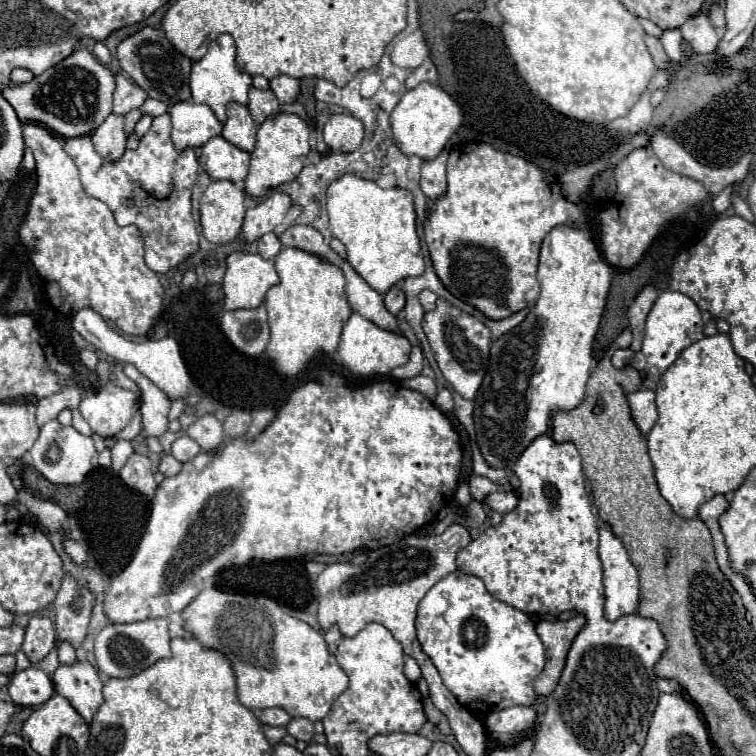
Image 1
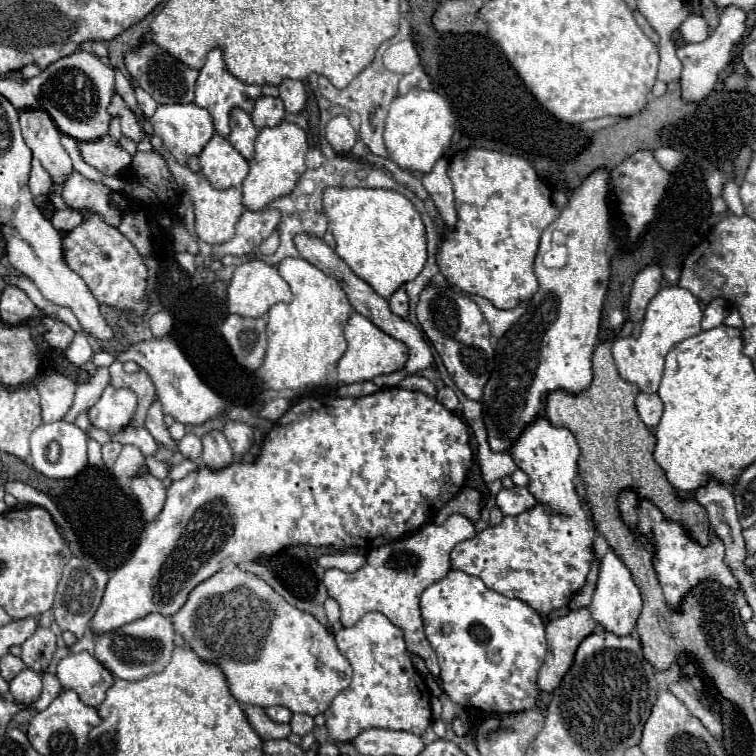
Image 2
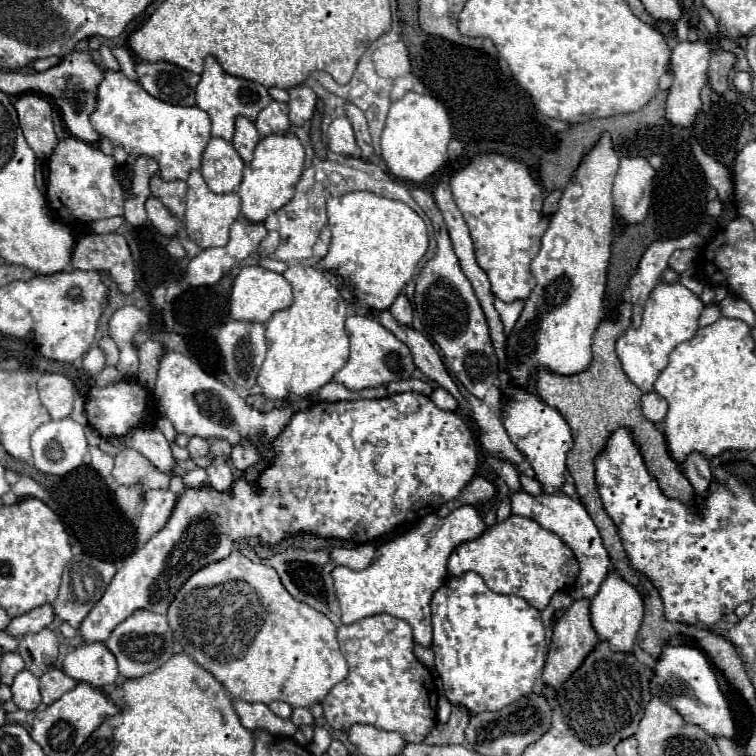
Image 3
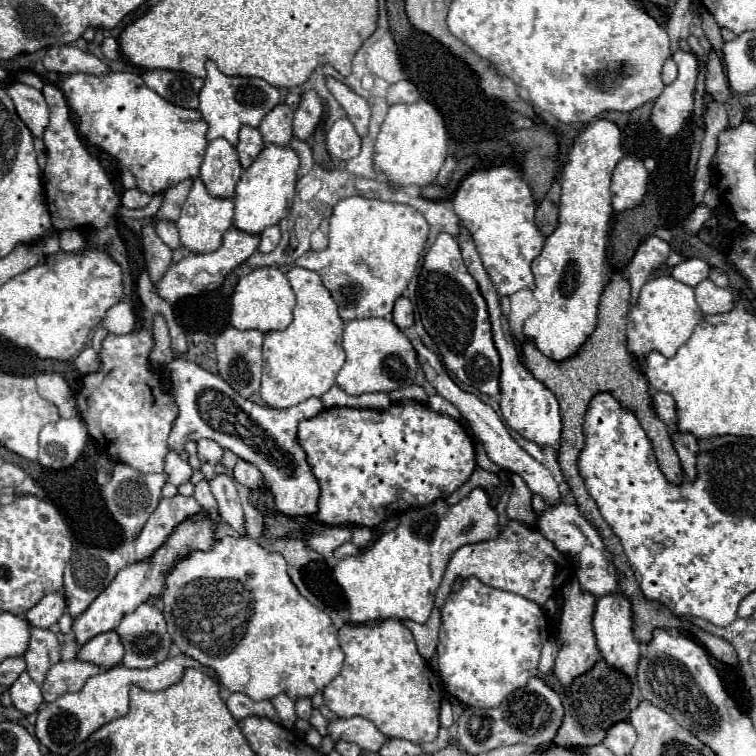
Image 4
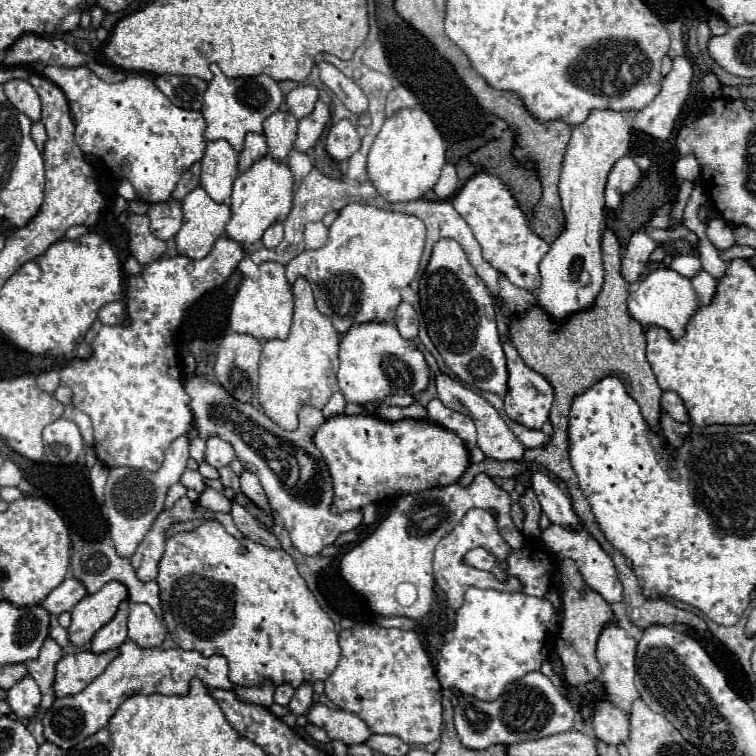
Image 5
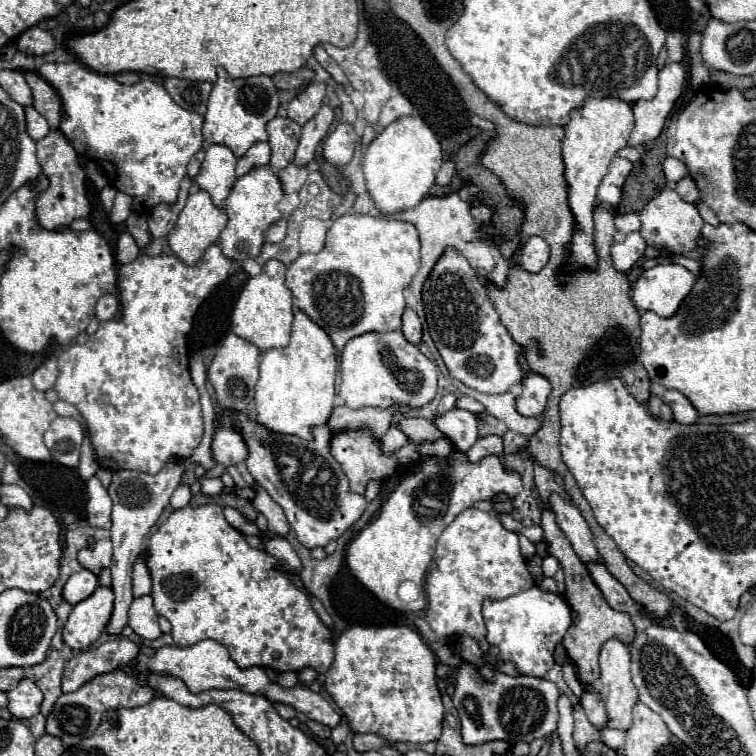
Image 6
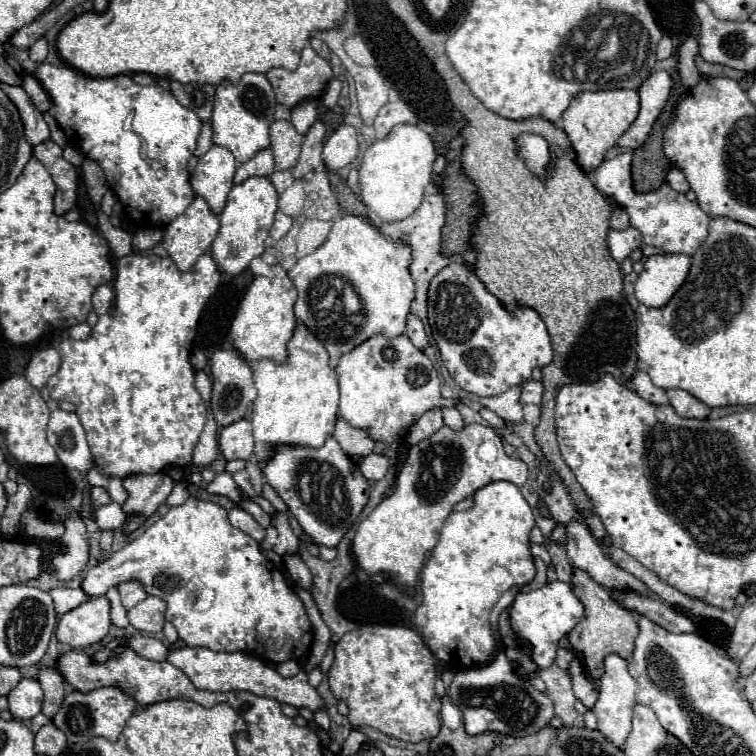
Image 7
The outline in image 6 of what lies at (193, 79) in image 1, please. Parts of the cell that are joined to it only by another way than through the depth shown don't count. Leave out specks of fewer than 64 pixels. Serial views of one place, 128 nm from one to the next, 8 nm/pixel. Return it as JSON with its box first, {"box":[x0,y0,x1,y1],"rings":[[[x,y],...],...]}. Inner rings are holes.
{"box":[202,68,278,158],"rings":[[[218,68],[218,80],[212,88],[212,94],[208,100],[208,112],[204,116],[204,128],[202,128],[204,140],[206,140],[206,144],[224,144],[234,152],[236,158],[240,158],[246,154],[246,150],[252,144],[268,140],[266,124],[276,116],[276,110],[278,110],[278,90],[270,76],[252,76],[252,78],[234,80],[228,76],[228,72],[224,68]]]}

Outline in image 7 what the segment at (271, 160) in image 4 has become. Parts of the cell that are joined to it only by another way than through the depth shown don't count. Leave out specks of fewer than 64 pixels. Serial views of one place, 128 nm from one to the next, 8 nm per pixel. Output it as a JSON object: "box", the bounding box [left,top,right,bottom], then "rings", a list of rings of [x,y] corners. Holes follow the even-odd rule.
{"box":[210,176,278,276],"rings":[[[262,176],[248,178],[232,188],[232,192],[228,194],[228,202],[220,214],[218,236],[214,238],[210,248],[210,254],[216,260],[220,272],[236,276],[244,268],[248,268],[256,256],[264,252],[264,242],[272,228],[276,210],[278,210],[278,192],[274,190],[268,178]]]}

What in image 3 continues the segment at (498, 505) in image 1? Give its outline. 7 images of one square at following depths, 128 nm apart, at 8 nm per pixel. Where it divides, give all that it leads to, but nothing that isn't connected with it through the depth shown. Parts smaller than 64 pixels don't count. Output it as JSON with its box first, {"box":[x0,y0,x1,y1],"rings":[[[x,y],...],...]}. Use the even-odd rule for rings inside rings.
{"box":[510,492,610,600],"rings":[[[516,492],[510,498],[512,498],[512,514],[536,520],[544,530],[554,532],[556,536],[560,536],[560,540],[568,548],[572,548],[574,556],[580,562],[580,576],[578,576],[574,588],[570,590],[570,596],[572,596],[572,600],[580,600],[580,598],[592,600],[596,596],[600,584],[604,582],[604,578],[610,572],[610,556],[608,556],[608,552],[606,552],[606,548],[602,544],[602,538],[600,538],[600,532],[598,532],[596,524],[588,516],[582,502],[578,502],[578,500],[574,500],[574,498],[566,496],[566,494],[530,496],[526,492]]]}

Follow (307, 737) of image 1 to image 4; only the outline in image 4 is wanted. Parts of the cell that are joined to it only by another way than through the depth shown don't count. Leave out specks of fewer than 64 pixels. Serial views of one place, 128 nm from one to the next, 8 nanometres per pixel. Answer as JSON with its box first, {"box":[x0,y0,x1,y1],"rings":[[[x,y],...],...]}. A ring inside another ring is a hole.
{"box":[296,698,312,720],"rings":[[[298,698],[298,700],[296,700],[296,714],[298,714],[298,718],[310,720],[310,712],[312,712],[312,702],[310,702],[310,698]]]}

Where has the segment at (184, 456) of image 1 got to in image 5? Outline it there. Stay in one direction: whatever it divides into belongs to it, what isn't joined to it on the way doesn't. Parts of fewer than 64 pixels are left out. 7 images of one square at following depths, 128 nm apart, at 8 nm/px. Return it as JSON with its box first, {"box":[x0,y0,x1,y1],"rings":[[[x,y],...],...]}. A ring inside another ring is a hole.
{"box":[206,436,236,468],"rings":[[[218,436],[208,438],[208,446],[206,446],[206,462],[208,464],[212,464],[214,468],[222,468],[222,466],[228,466],[234,458],[236,458],[236,452],[230,442],[226,442]]]}

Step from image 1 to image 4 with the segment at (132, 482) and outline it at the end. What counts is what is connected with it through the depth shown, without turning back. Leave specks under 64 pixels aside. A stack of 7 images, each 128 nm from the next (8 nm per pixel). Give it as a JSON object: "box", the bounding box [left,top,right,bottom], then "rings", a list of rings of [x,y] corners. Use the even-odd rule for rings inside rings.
{"box":[134,496,204,560],"rings":[[[174,496],[174,498],[162,498],[158,508],[148,518],[146,526],[142,528],[140,536],[134,540],[136,544],[136,560],[148,560],[158,548],[162,548],[168,540],[168,536],[174,532],[174,528],[196,516],[202,514],[204,508],[194,500],[186,496]]]}

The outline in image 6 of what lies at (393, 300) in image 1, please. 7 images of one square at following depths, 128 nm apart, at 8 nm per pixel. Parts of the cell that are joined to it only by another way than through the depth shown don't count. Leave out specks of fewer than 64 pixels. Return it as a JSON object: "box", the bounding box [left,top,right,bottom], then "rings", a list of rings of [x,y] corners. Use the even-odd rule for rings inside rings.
{"box":[402,308,422,346],"rings":[[[406,308],[404,316],[402,316],[402,332],[404,332],[404,336],[406,336],[406,340],[410,344],[418,346],[422,342],[422,324],[420,324],[420,318],[410,308]]]}

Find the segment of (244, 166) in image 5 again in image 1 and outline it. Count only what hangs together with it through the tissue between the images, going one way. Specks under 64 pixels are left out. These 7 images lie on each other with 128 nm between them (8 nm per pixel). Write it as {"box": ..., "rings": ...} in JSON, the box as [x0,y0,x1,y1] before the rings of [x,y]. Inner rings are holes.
{"box":[222,104,258,152],"rings":[[[228,104],[226,114],[228,114],[228,120],[224,124],[222,136],[236,148],[240,148],[244,152],[252,152],[254,144],[256,144],[258,126],[250,118],[248,108],[242,104]]]}

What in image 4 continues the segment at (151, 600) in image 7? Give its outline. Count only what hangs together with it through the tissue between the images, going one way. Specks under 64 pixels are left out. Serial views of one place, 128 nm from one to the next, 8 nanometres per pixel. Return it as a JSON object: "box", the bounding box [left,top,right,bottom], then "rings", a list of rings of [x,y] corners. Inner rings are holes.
{"box":[116,604,172,668],"rings":[[[140,604],[132,614],[126,614],[116,628],[124,644],[122,664],[128,668],[150,668],[168,658],[172,638],[166,630],[164,616],[150,604]]]}

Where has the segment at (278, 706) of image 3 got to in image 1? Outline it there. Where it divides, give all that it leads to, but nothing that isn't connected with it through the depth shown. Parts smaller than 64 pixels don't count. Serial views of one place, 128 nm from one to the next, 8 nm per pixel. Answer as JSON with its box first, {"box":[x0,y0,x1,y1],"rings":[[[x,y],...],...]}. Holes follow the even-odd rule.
{"box":[260,708,290,726],"rings":[[[266,708],[260,714],[260,722],[270,724],[270,726],[286,726],[290,722],[290,716],[282,708]]]}

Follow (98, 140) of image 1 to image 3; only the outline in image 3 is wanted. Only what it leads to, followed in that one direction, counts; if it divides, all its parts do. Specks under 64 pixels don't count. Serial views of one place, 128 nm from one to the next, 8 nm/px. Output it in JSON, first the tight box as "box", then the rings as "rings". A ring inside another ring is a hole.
{"box":[46,136,124,222],"rings":[[[66,136],[58,140],[52,156],[48,158],[48,184],[46,184],[46,200],[52,214],[64,222],[92,222],[110,216],[124,214],[124,192],[114,178],[114,158],[102,154],[98,148],[74,138]]]}

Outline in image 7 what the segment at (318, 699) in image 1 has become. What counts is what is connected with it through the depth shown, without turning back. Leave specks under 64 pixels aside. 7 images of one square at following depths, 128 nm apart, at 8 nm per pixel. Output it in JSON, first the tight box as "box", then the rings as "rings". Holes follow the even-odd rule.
{"box":[82,498,312,662],"rings":[[[188,498],[182,506],[176,506],[176,508],[170,508],[160,520],[156,520],[146,532],[142,532],[138,538],[134,538],[132,542],[128,542],[122,550],[114,552],[108,560],[100,562],[98,566],[90,568],[82,580],[82,588],[84,592],[88,592],[92,598],[96,596],[104,596],[110,588],[122,584],[122,582],[130,582],[130,580],[136,580],[144,586],[144,592],[146,594],[152,594],[152,596],[158,596],[162,600],[168,602],[168,608],[166,608],[166,620],[172,622],[180,634],[180,638],[188,644],[188,646],[202,646],[202,648],[210,648],[214,652],[248,652],[248,654],[254,654],[258,658],[264,658],[264,660],[270,660],[270,662],[284,662],[284,660],[300,660],[302,656],[308,654],[310,650],[310,644],[312,644],[312,624],[308,622],[306,618],[306,612],[302,608],[302,602],[300,598],[290,590],[290,586],[286,584],[286,578],[282,576],[282,572],[260,552],[260,544],[256,540],[252,540],[248,534],[240,532],[238,528],[234,528],[230,522],[228,522],[228,514],[222,506],[214,504],[214,502],[204,502],[204,500],[198,500],[198,498]]]}

